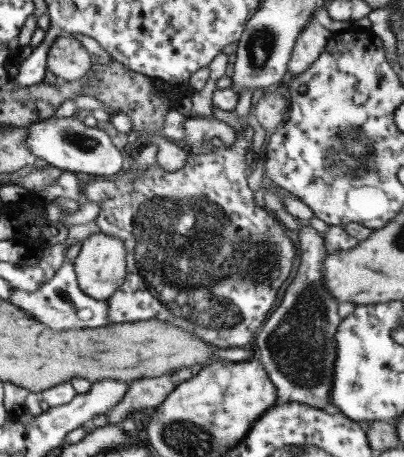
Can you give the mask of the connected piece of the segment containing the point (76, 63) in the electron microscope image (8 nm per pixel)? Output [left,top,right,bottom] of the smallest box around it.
[46,36,91,80]

